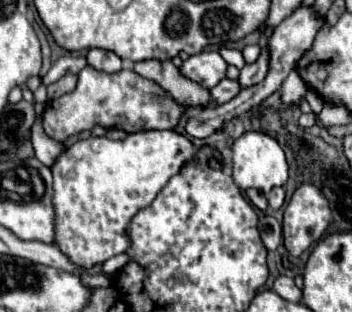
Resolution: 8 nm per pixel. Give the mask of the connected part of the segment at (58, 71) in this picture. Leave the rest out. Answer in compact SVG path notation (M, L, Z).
M65 55L65 57L57 59L57 63L53 63L53 67L49 69L49 73L41 81L43 81L43 85L51 85L51 83L55 83L57 79L61 79L67 73L79 73L81 67L85 67L85 65L87 65L85 57Z

